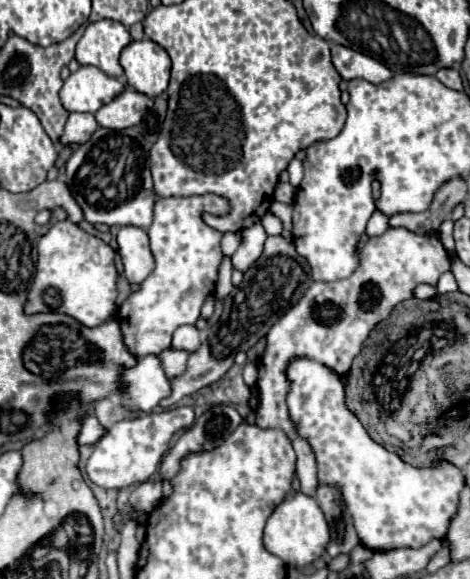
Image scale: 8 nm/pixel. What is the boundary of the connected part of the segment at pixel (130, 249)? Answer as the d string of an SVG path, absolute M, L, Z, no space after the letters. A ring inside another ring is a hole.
M121 227L117 235L119 253L125 267L125 277L131 285L143 283L155 269L155 257L149 249L147 231L141 227Z

